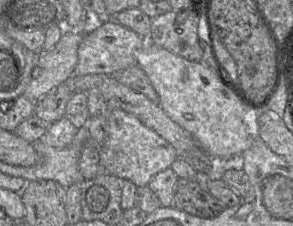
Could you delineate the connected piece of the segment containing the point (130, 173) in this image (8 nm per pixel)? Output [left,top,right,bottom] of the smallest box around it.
[102,109,178,187]

